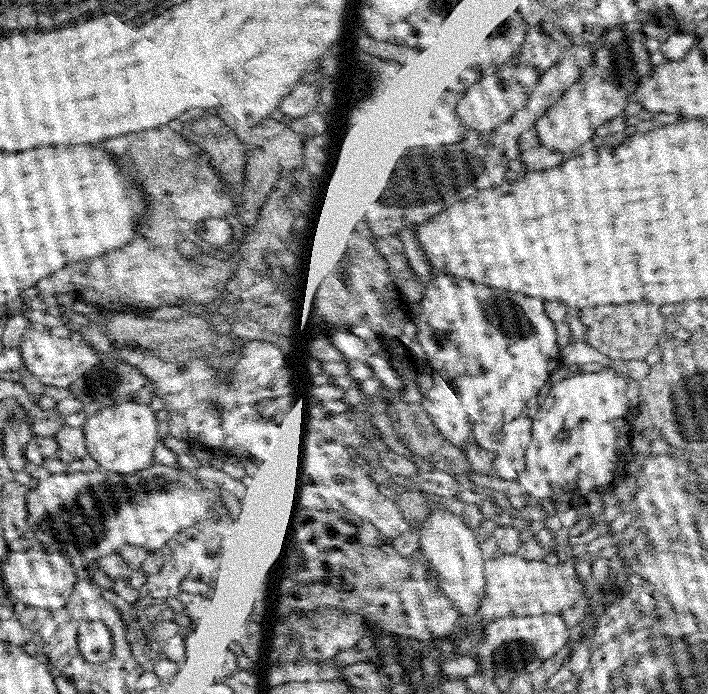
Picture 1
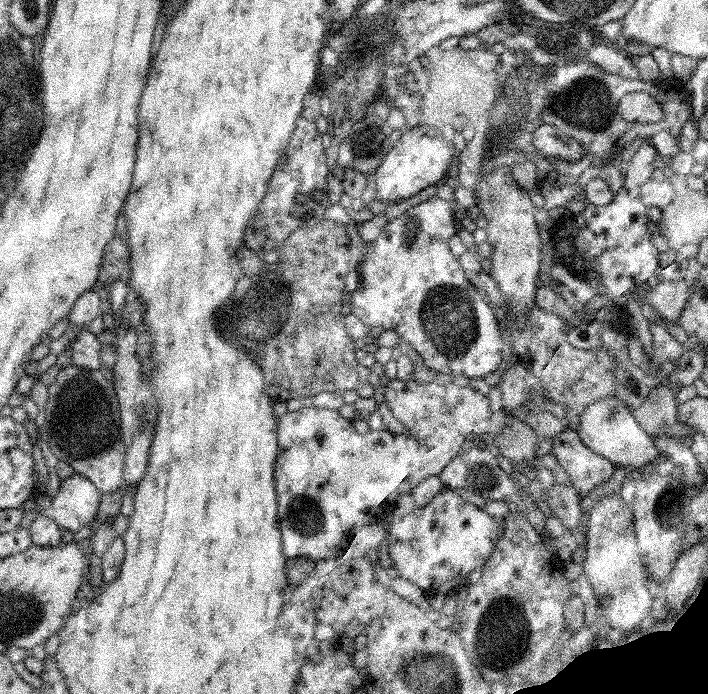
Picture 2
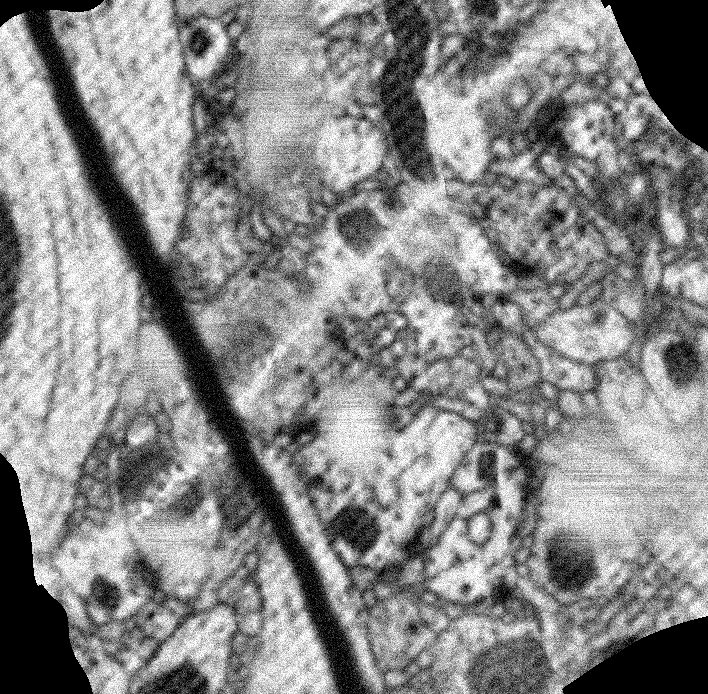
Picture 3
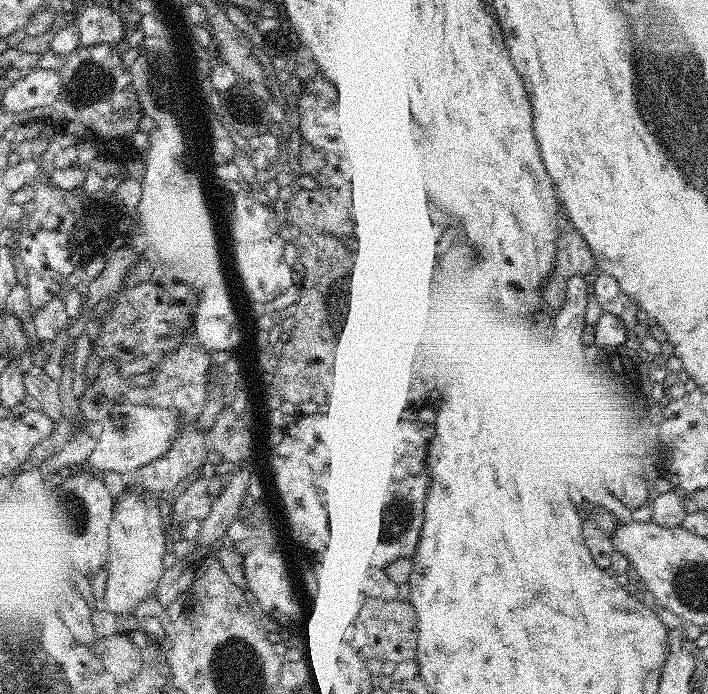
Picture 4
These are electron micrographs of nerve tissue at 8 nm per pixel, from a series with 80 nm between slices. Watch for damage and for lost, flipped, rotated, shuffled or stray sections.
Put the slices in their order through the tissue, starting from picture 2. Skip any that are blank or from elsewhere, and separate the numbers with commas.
2, 4, 3, 1

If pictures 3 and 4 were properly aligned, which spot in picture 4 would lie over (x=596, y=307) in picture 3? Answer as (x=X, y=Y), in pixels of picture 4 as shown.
(x=121, y=415)

